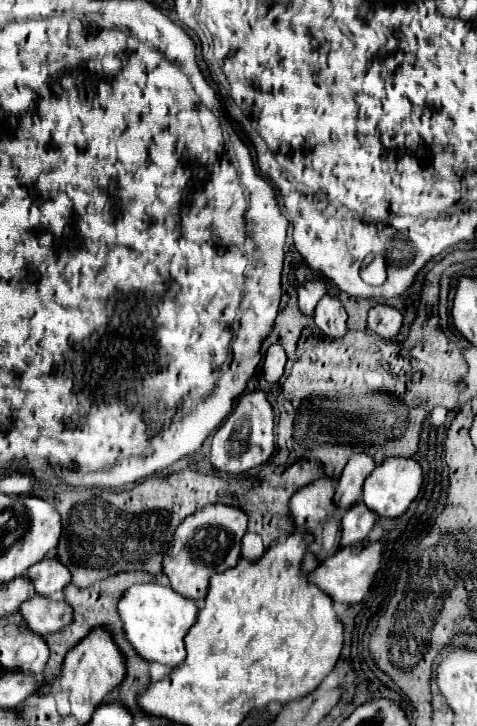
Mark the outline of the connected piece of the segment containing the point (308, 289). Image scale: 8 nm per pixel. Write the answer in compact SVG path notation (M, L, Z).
M323 278L311 280L311 282L301 284L297 292L299 292L299 310L305 316L313 316L315 304L327 294L327 282Z

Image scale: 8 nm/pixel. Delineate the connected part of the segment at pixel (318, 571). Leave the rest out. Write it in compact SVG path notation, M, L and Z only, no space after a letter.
M383 542L377 544L357 544L357 546L347 546L341 548L335 556L323 560L311 574L309 574L309 584L319 586L321 592L331 596L333 602L343 602L343 604L357 604L363 600L363 596L369 592L375 574L381 566L381 556L383 556Z

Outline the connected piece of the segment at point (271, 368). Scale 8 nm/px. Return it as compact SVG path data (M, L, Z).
M271 344L265 352L265 362L263 362L263 376L269 384L275 384L281 380L283 376L283 368L285 368L285 350L279 344Z

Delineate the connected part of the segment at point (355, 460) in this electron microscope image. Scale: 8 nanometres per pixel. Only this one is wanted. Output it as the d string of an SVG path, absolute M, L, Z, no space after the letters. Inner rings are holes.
M363 452L353 454L347 462L345 470L341 472L335 488L335 506L341 510L351 508L353 504L361 504L363 482L369 472L375 468L375 460Z

